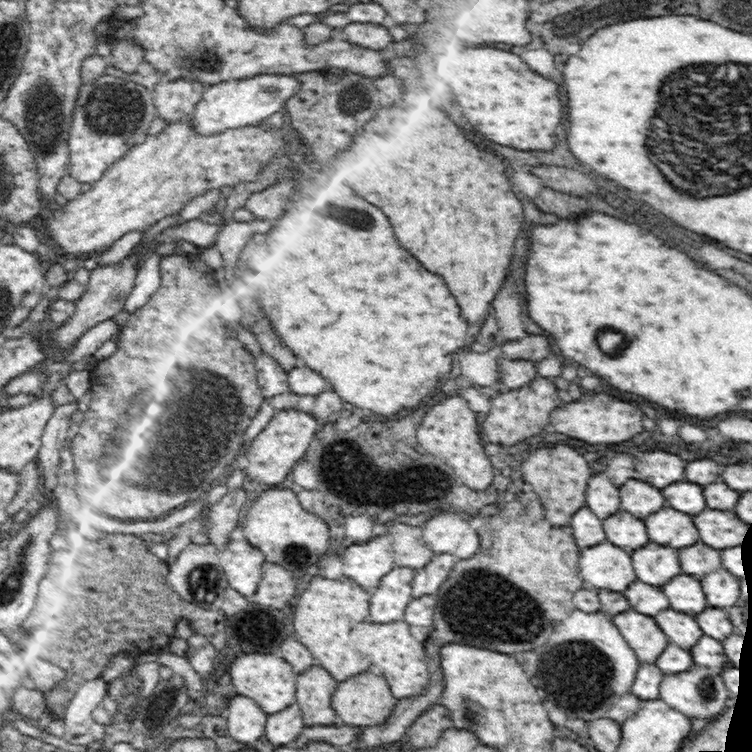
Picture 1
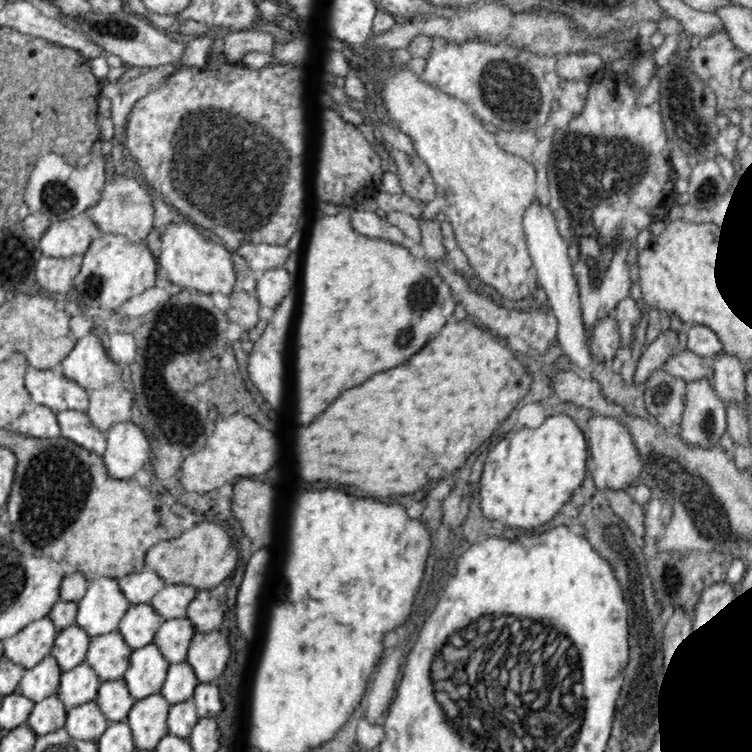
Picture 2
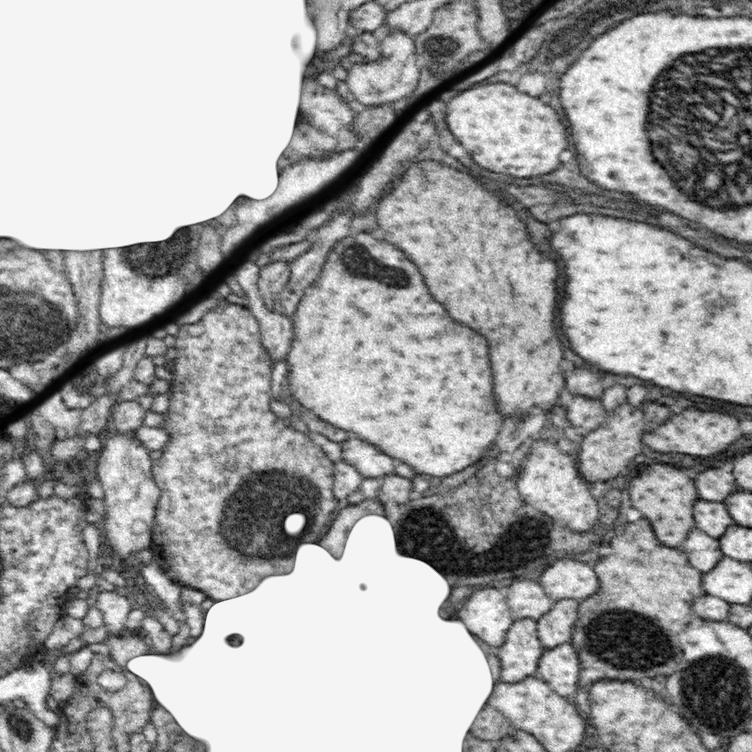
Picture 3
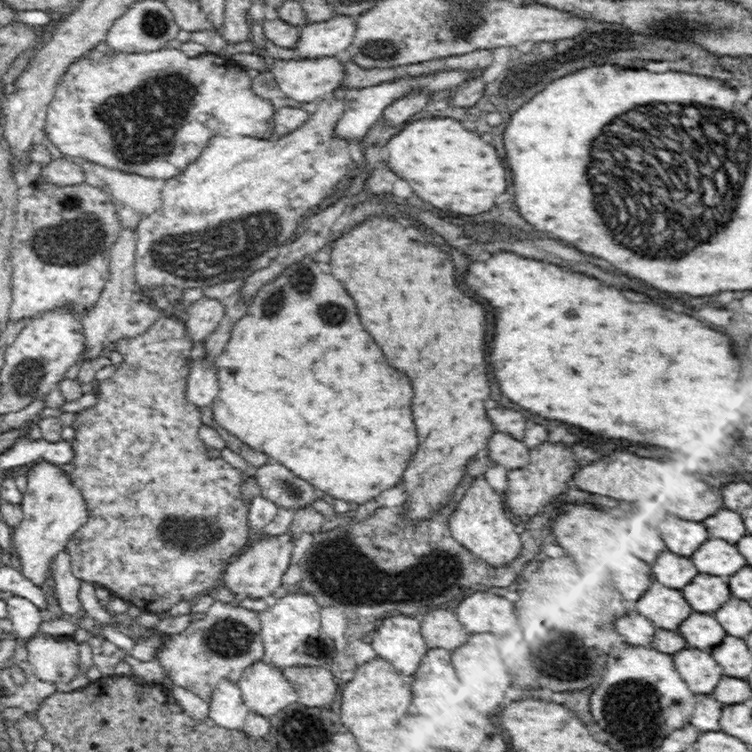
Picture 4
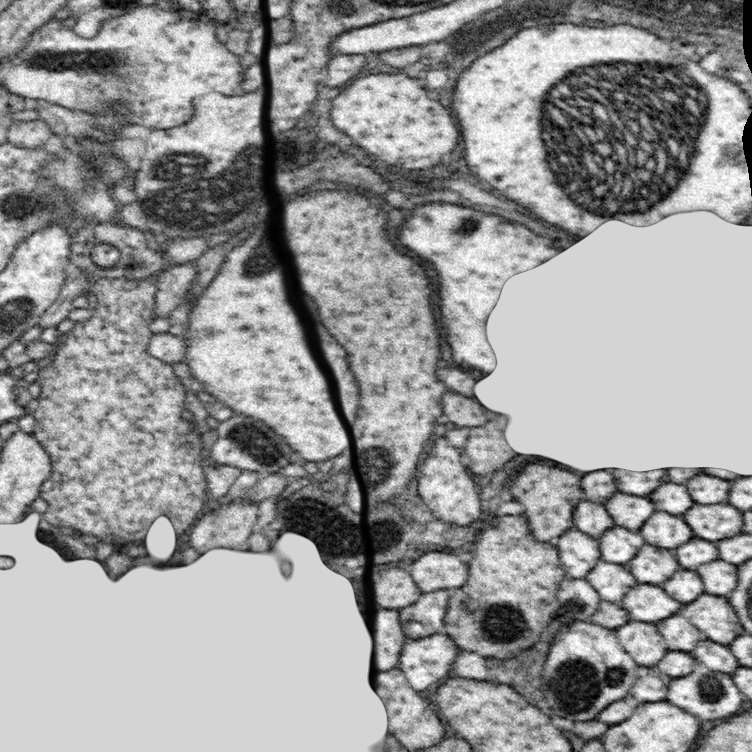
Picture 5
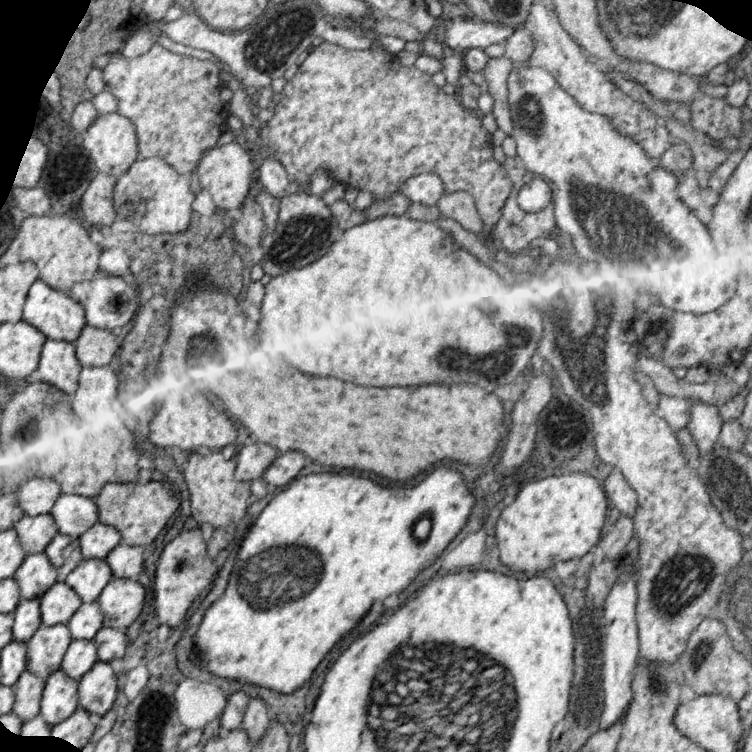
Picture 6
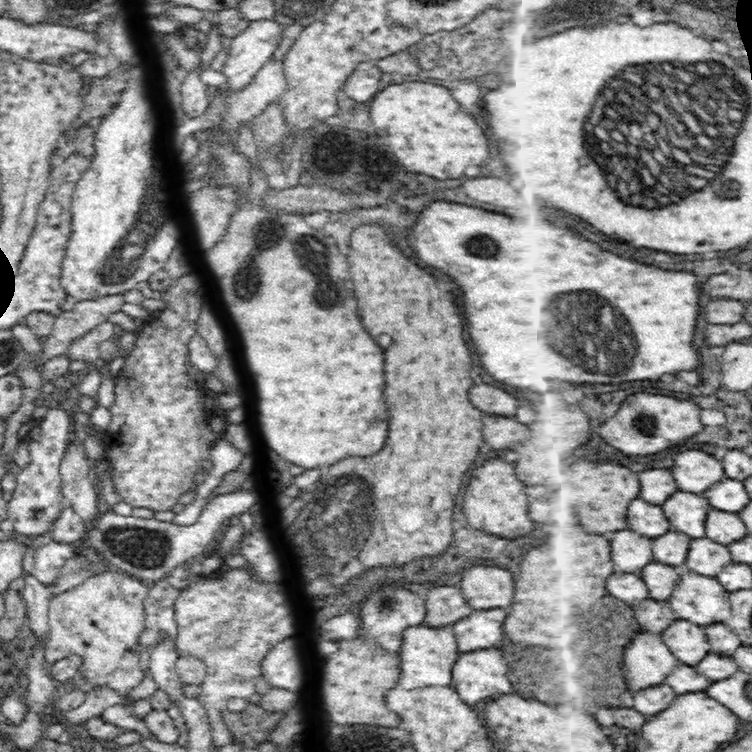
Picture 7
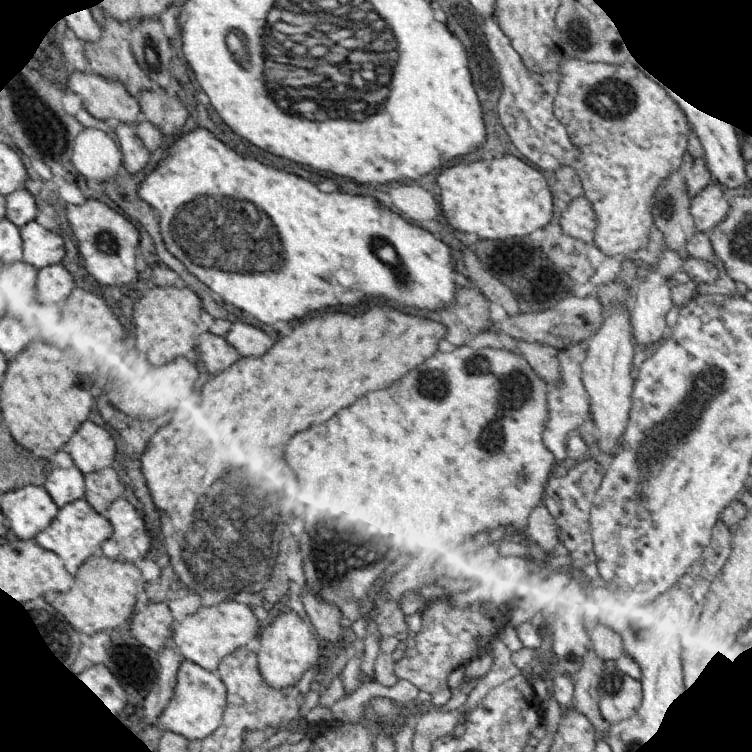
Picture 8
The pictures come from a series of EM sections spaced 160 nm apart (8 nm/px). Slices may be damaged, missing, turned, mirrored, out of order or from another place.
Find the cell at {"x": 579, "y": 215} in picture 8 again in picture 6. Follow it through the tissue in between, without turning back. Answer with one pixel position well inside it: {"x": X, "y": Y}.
{"x": 620, "y": 495}

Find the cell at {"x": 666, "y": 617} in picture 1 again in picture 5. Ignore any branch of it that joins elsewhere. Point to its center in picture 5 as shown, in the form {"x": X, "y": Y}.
{"x": 682, "y": 638}

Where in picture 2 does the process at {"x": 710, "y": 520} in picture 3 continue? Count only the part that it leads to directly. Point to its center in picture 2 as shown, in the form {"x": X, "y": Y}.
{"x": 171, "y": 602}

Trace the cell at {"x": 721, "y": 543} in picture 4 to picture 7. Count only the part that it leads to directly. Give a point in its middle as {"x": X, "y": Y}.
{"x": 723, "y": 527}

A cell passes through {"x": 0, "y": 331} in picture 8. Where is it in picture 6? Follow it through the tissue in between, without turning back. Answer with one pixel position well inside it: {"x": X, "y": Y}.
{"x": 74, "y": 516}

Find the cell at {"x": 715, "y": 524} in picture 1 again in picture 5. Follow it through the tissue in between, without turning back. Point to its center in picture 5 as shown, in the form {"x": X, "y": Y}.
{"x": 712, "y": 523}

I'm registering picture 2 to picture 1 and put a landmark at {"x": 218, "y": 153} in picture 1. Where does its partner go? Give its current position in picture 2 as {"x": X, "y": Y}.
{"x": 490, "y": 206}

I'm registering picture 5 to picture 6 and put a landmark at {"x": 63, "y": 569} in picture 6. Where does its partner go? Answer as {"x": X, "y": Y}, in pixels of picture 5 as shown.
{"x": 639, "y": 545}

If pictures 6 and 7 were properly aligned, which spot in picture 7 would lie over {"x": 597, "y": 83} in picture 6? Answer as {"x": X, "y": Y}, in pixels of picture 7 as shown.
{"x": 48, "y": 229}

